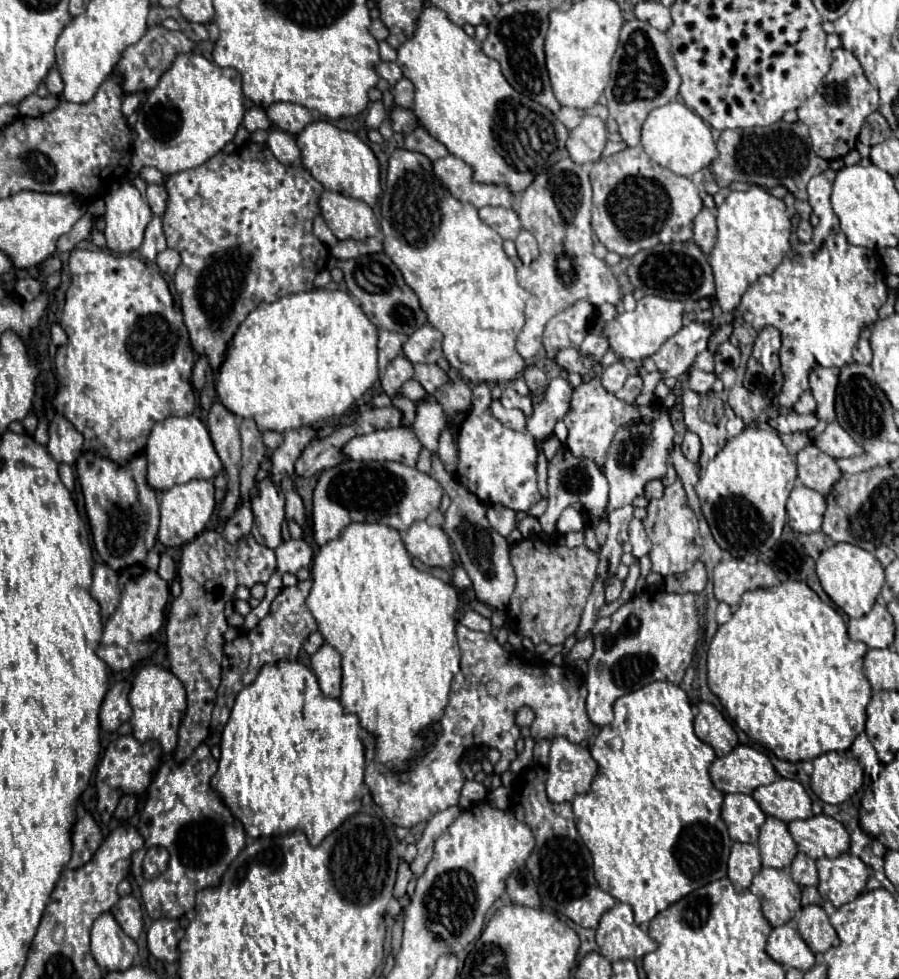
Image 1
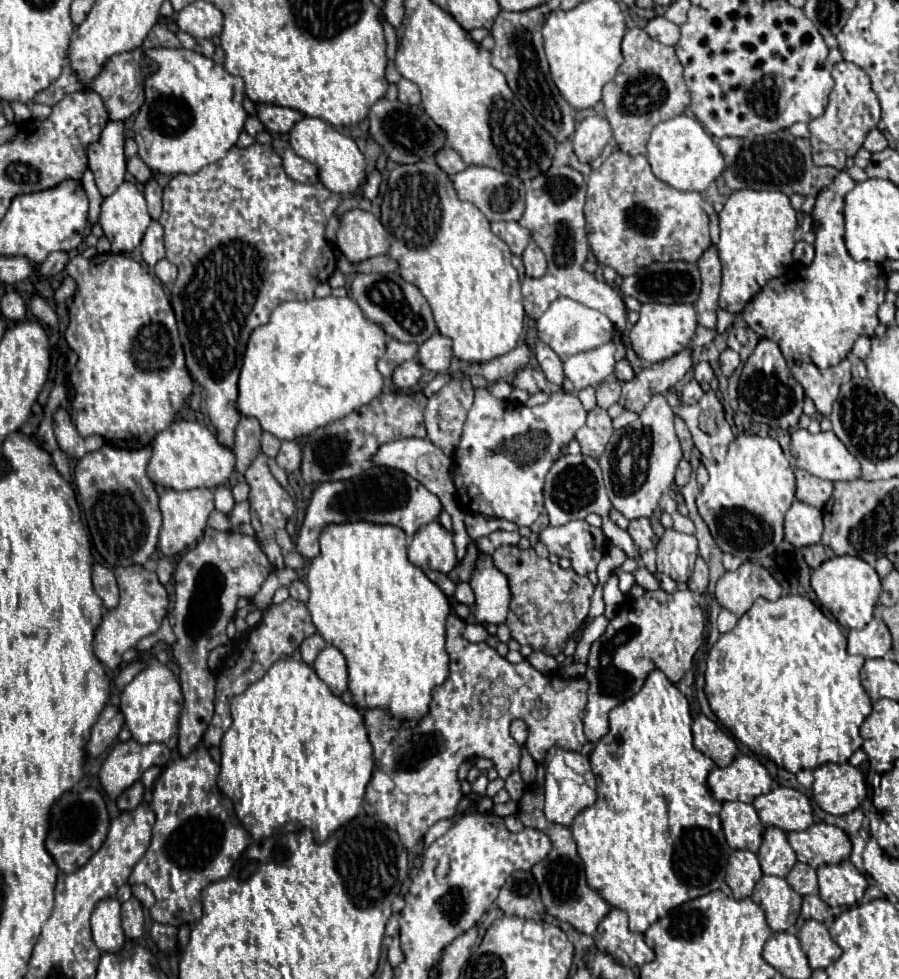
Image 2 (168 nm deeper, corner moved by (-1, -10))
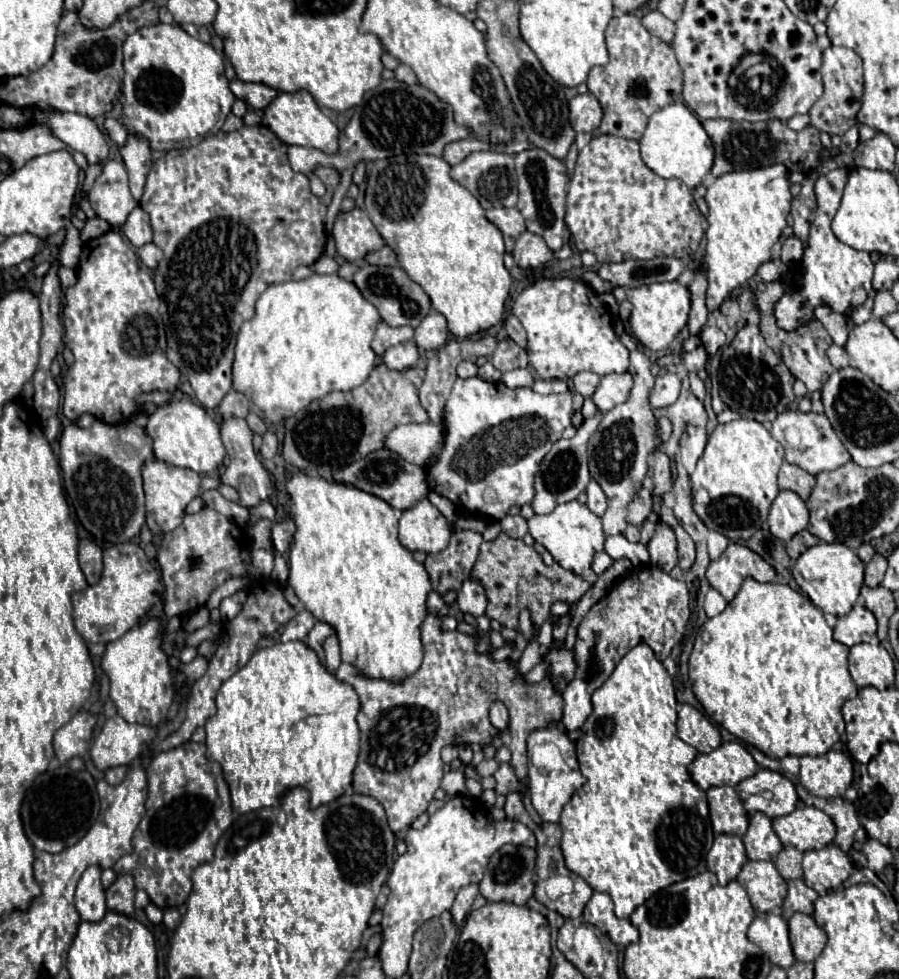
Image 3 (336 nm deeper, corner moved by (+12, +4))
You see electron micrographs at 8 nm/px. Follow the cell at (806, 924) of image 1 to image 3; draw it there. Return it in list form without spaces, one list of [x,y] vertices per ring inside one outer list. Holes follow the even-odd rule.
[[[795,913],[789,919],[789,941],[793,955],[801,963],[813,963],[827,943],[827,935],[815,925],[811,915]]]

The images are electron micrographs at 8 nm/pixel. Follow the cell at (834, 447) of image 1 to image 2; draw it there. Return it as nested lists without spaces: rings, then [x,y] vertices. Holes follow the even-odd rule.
[[[798,429],[792,433],[790,451],[798,467],[820,479],[854,481],[860,477],[858,459],[832,431],[810,435],[808,429]]]

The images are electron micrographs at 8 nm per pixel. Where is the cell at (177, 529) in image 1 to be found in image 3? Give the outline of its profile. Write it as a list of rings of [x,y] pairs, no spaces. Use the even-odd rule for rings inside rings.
[[[147,459],[143,465],[143,487],[145,487],[145,507],[147,507],[147,525],[153,533],[167,533],[175,527],[179,527],[179,521],[183,521],[187,503],[201,493],[199,481],[201,477],[191,469],[173,467],[159,459]]]

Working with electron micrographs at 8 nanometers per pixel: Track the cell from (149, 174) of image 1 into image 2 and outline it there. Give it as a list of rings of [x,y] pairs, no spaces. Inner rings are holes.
[[[132,157],[132,159],[128,159],[128,171],[136,177],[136,181],[138,183],[142,183],[142,185],[146,185],[146,183],[150,183],[152,181],[152,171],[142,163],[142,159],[140,157]]]

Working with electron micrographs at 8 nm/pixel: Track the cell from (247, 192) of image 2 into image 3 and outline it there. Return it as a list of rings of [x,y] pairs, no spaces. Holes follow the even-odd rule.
[[[265,125],[241,127],[231,133],[217,131],[195,147],[167,151],[151,165],[139,205],[151,217],[153,243],[163,249],[163,259],[153,279],[163,303],[159,313],[167,329],[167,359],[189,379],[197,401],[209,411],[213,411],[231,389],[235,339],[241,323],[255,315],[259,295],[273,283],[289,281],[295,267],[313,265],[323,253],[323,219],[337,189],[339,171],[317,167],[313,173],[327,187],[323,197],[311,193],[307,175],[295,173],[289,167],[287,143]]]

